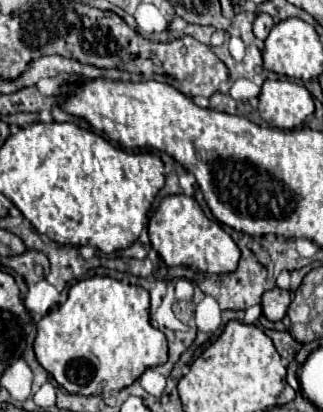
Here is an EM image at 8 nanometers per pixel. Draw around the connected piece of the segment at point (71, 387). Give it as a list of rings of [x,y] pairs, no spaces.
[[[90,277],[74,283],[68,291],[68,299],[56,311],[50,311],[42,321],[38,321],[34,353],[38,363],[68,393],[102,395],[104,391],[124,389],[132,385],[148,367],[166,363],[168,345],[164,333],[150,325],[150,297],[142,287],[110,277]]]

